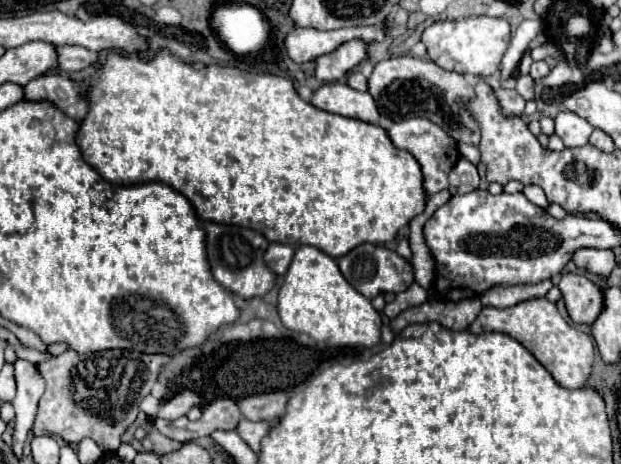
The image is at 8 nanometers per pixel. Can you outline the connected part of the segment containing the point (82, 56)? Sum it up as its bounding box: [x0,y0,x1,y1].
[55,46,97,70]

